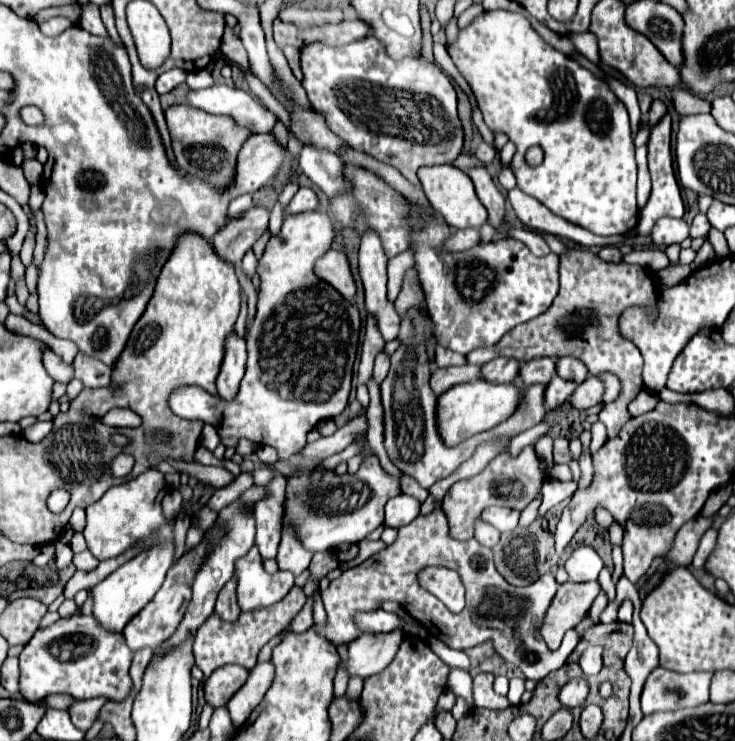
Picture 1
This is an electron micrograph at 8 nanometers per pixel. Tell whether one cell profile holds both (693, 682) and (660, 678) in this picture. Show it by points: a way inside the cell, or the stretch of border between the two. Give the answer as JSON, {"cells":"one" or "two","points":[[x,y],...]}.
{"cells":"one","points":[[677,681]]}

